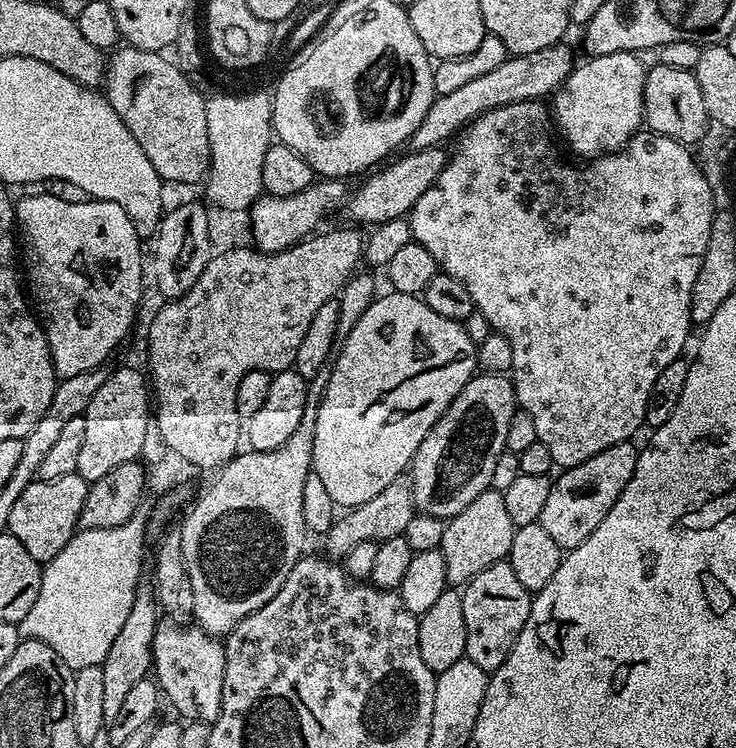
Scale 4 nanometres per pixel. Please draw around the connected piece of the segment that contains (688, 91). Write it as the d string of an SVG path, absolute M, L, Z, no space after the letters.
M657 63L649 67L645 78L644 117L647 127L659 136L669 136L689 146L701 141L710 127L706 98L698 86L695 71Z

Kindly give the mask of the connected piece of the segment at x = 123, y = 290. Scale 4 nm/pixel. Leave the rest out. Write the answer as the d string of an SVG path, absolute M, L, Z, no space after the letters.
M46 190L36 191L40 192L17 199L14 204L19 235L23 243L24 240L28 243L26 280L32 283L30 296L38 312L40 307L39 315L56 375L69 380L74 374L101 367L104 359L127 338L144 296L142 238L136 233L130 214L126 214L118 202L89 198L86 202L71 204L62 202L62 198L54 198Z

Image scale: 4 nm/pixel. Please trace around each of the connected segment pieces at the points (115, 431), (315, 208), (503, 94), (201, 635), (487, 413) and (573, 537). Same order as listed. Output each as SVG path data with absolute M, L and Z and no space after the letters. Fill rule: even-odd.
M136 368L113 371L102 390L90 398L90 406L83 415L86 435L76 467L76 472L83 480L91 482L102 478L102 474L110 474L114 466L122 466L140 456L142 441L146 438L146 426L150 422L150 384L145 373L141 369L140 372Z
M317 179L309 188L289 196L261 195L250 209L250 240L259 251L284 252L301 240L311 237L320 223L346 200L343 179ZM317 227L317 228L316 228ZM316 228L316 229L315 229Z
M561 42L546 46L546 50L534 50L534 54L509 55L508 60L502 62L502 66L464 83L459 90L437 95L436 101L426 112L426 118L422 118L422 126L418 126L418 130L414 130L409 138L407 147L417 152L443 145L443 140L451 141L461 129L478 119L483 112L489 112L498 106L510 106L514 102L543 101L551 97L574 69L572 52L566 45L567 43Z
M164 622L156 629L156 641L152 647L152 672L154 679L162 693L163 699L176 706L176 712L185 716L185 721L200 720L211 725L218 718L222 710L222 678L226 666L226 654L223 643L217 637L205 632L199 626L185 626Z
M477 373L450 402L450 406L434 422L430 434L422 438L422 446L414 454L410 465L410 479L412 482L412 494L416 503L417 513L425 516L438 516L441 518L451 518L456 516L470 502L474 502L479 494L486 492L492 483L495 463L506 451L506 433L510 426L510 419L518 410L516 402L516 391L513 388L511 377L505 373Z
M624 440L621 444L602 450L594 458L586 458L573 468L565 468L552 482L552 489L546 498L546 506L542 506L542 514L538 523L542 530L558 542L561 550L571 550L582 546L594 530L598 530L598 522L610 514L610 506L618 502L618 494L626 490L626 482L634 474L638 448L632 440Z

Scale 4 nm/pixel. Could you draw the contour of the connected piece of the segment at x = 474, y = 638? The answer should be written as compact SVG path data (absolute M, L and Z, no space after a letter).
M507 559L494 562L494 566L486 566L482 574L478 574L470 583L462 588L462 615L466 618L466 650L465 657L474 666L482 666L489 674L498 670L502 662L514 650L514 642L518 642L518 634L522 634L522 626L526 626L526 618L530 618L533 593L522 586L518 574L508 565Z

